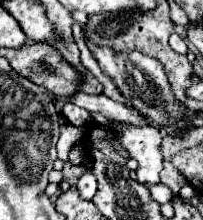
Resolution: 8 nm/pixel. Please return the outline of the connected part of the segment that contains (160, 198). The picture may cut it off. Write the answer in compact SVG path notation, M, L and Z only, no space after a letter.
M165 184L152 186L152 198L159 204L165 204L172 199L172 191Z

